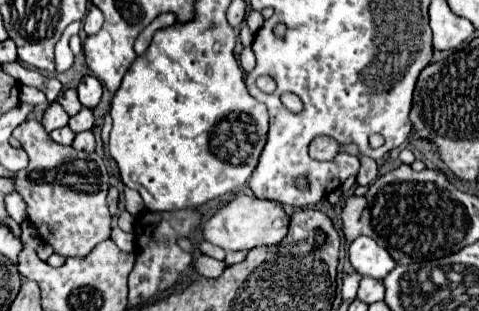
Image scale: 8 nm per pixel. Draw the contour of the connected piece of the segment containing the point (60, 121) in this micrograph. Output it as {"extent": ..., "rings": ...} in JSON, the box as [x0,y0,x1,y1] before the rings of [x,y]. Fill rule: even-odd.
{"extent":[41,102,69,132],"rings":[[[53,102],[53,104],[45,110],[41,122],[43,122],[43,126],[45,126],[47,132],[53,132],[53,130],[57,130],[57,128],[67,126],[69,116],[67,116],[67,112],[65,112],[57,102]]]}

